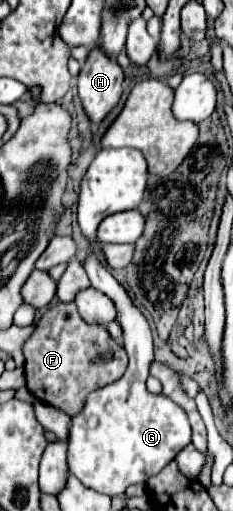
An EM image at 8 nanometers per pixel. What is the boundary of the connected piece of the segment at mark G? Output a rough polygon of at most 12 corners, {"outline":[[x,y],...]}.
{"outline":[[96,258],[126,374],[72,416],[68,468],[100,494],[148,482],[192,442],[186,412],[146,388],[152,332]]}

